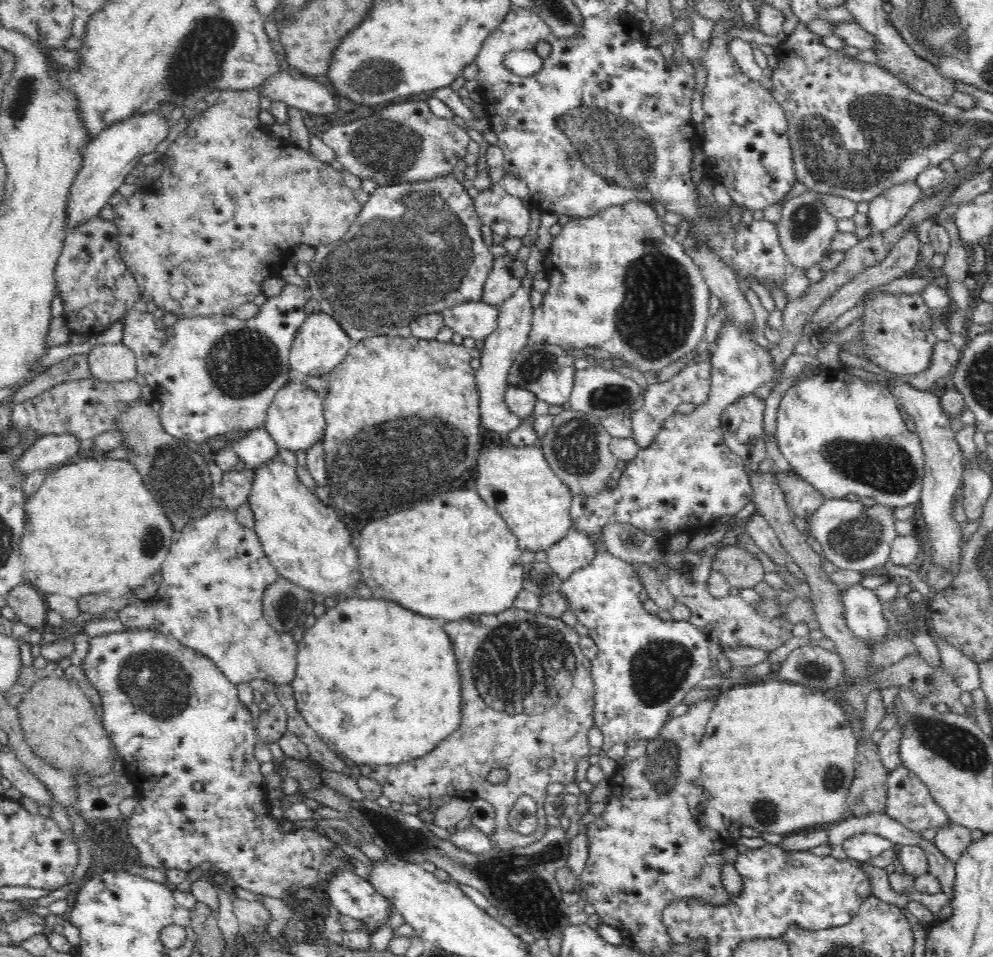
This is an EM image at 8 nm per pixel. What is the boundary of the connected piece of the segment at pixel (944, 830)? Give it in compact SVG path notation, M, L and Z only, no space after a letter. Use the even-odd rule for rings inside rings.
M948 819L946 826L940 826L937 834L932 840L933 844L946 856L954 862L960 860L962 852L972 844L972 830Z

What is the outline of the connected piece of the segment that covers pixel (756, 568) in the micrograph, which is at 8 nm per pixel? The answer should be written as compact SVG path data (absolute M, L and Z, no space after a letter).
M740 544L718 547L718 552L714 554L712 568L722 573L732 588L740 590L753 588L766 573L756 555Z

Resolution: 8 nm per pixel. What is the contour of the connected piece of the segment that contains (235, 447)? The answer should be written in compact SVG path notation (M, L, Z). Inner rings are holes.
M262 428L246 432L240 440L231 442L230 448L238 455L239 461L246 465L246 470L268 464L278 449L272 435Z

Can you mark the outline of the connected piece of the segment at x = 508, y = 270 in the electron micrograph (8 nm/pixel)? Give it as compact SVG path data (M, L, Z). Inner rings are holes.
M506 253L504 256L495 256L494 270L490 272L481 301L487 306L500 306L508 300L520 286L526 272L526 263L518 260L516 253Z

